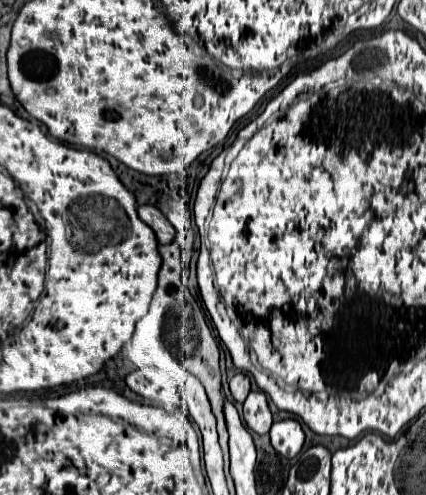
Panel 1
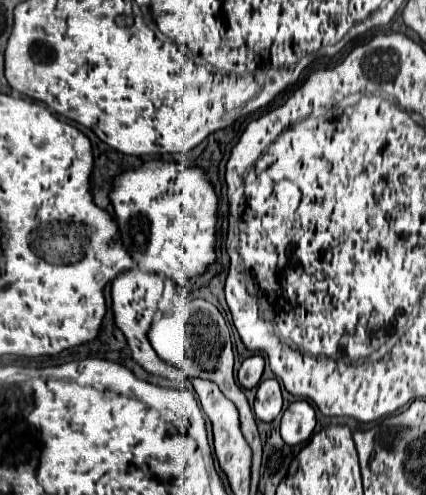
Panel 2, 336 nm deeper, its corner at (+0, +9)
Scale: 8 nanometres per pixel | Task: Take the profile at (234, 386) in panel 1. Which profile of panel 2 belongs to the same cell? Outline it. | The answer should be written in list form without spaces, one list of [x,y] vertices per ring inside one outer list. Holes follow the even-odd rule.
[[[255,354],[255,356],[247,358],[247,360],[241,364],[239,374],[237,374],[239,384],[241,384],[243,388],[253,388],[253,386],[257,386],[259,378],[261,378],[261,374],[263,374],[263,366],[265,366],[263,356]]]

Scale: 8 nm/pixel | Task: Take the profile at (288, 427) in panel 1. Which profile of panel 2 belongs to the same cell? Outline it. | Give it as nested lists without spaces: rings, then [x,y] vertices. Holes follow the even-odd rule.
[[[297,400],[289,404],[281,418],[281,436],[285,444],[295,446],[305,442],[315,428],[315,410],[309,402]]]

